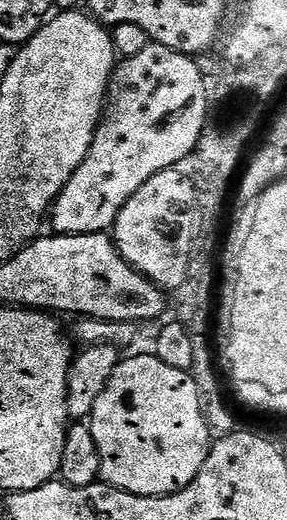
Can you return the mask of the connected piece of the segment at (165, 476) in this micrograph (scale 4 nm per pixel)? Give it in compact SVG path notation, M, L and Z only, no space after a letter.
M155 355L148 357L128 357L121 360L120 366L110 375L106 391L98 395L90 418L94 443L98 443L100 456L100 481L134 495L161 497L182 491L194 483L194 475L202 471L208 450L214 440L208 432L204 418L204 406L200 404L200 392L189 371L178 371L166 367Z

